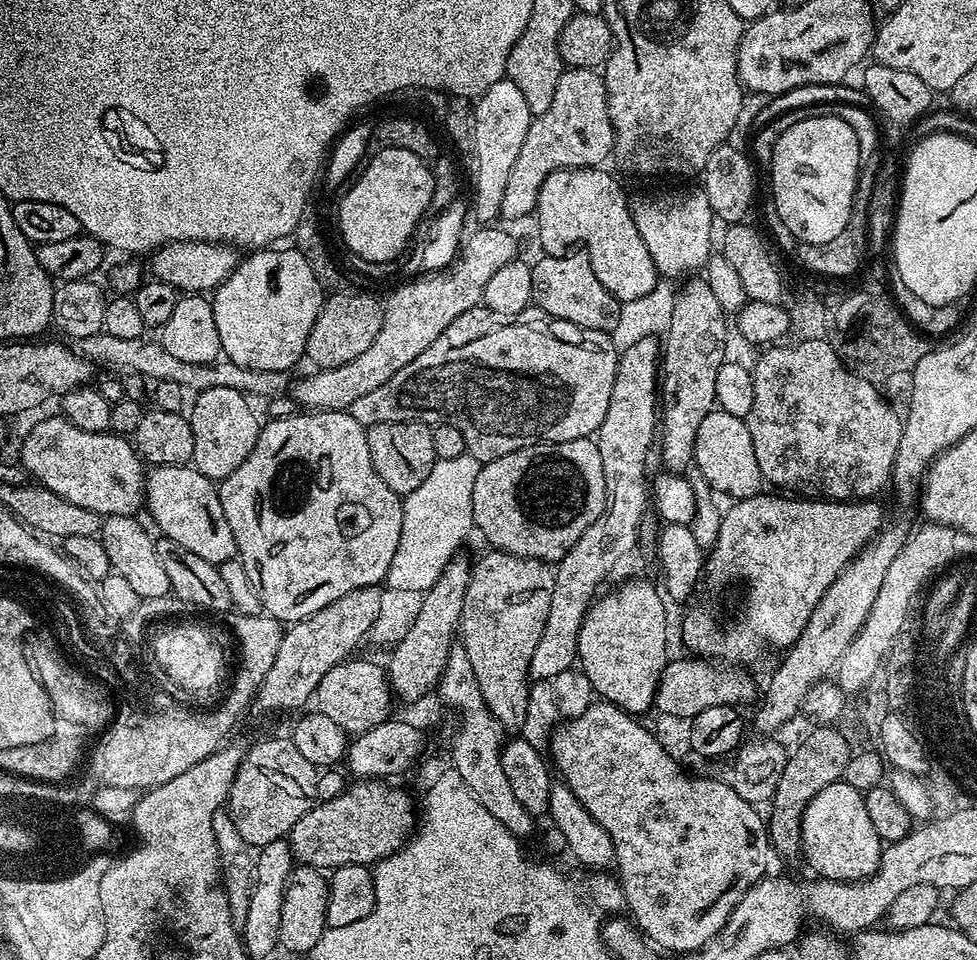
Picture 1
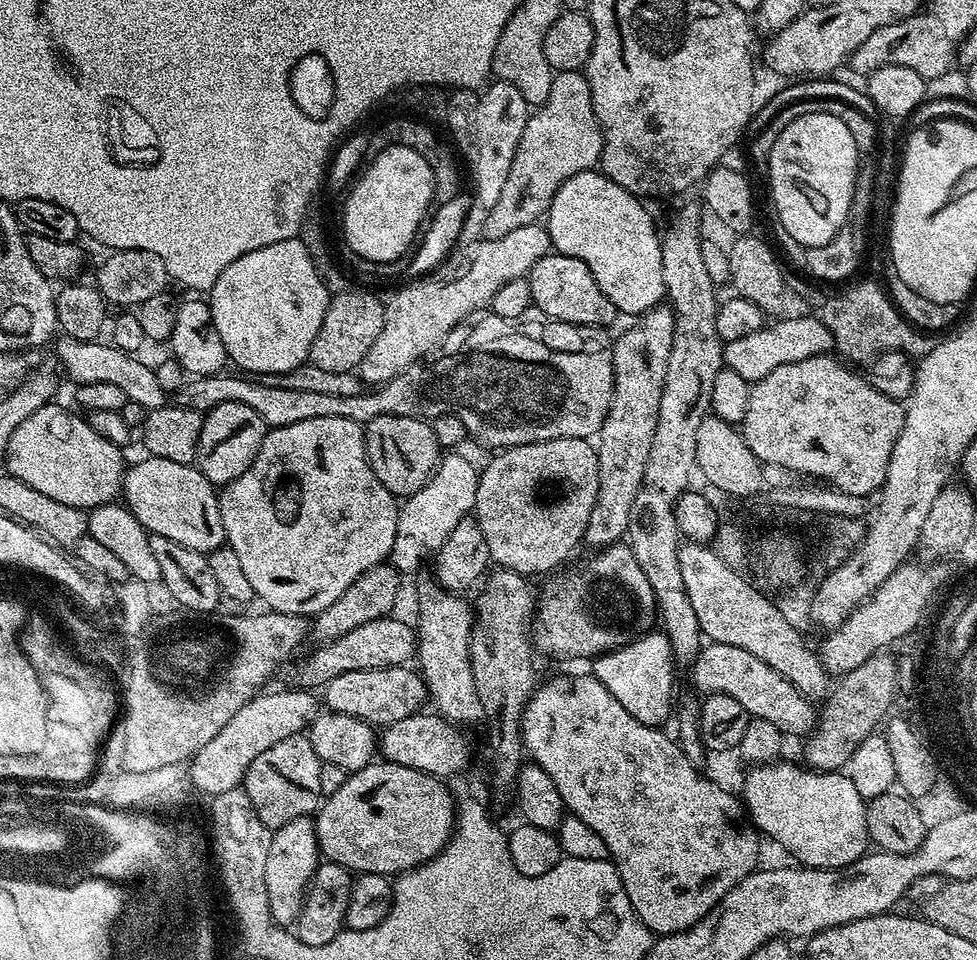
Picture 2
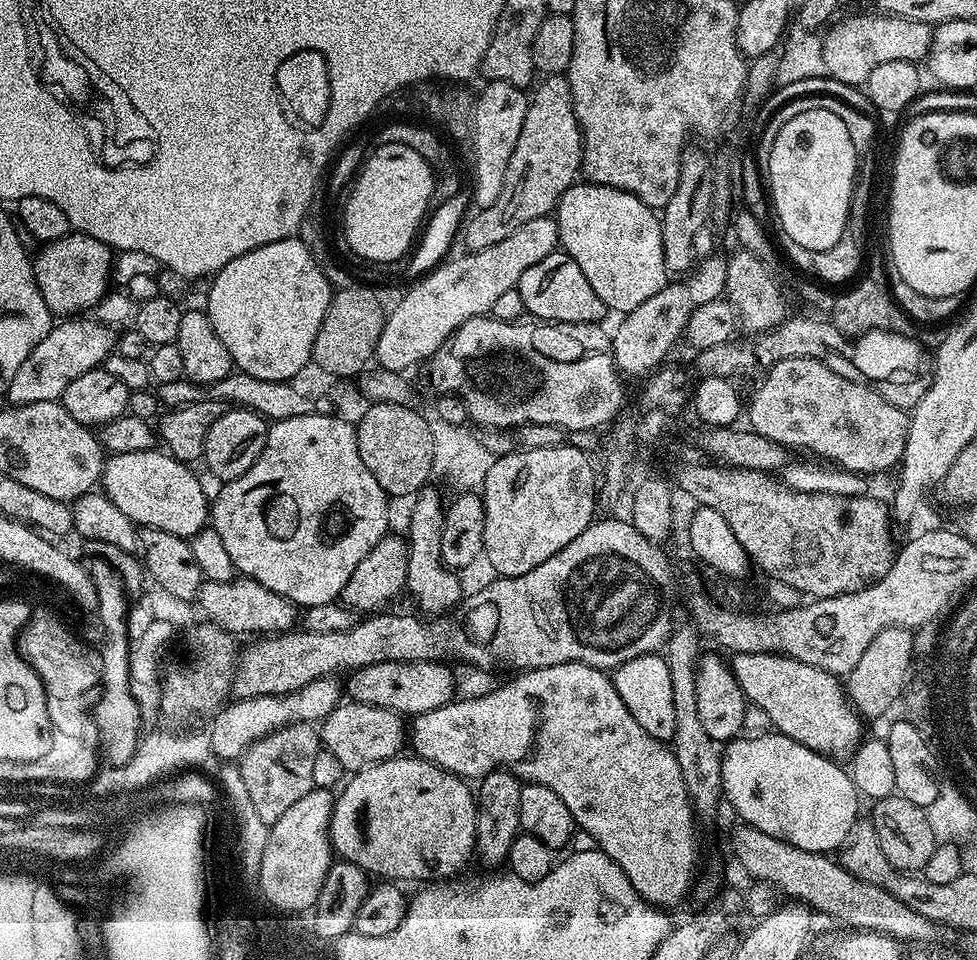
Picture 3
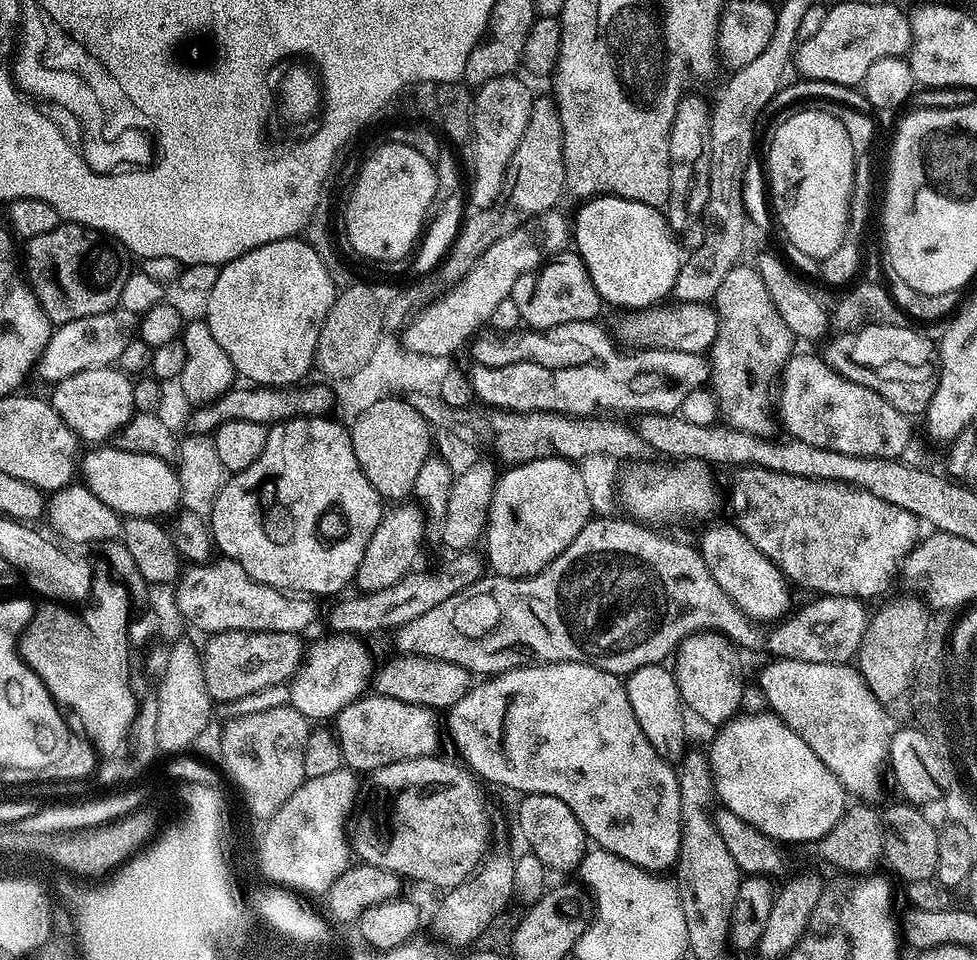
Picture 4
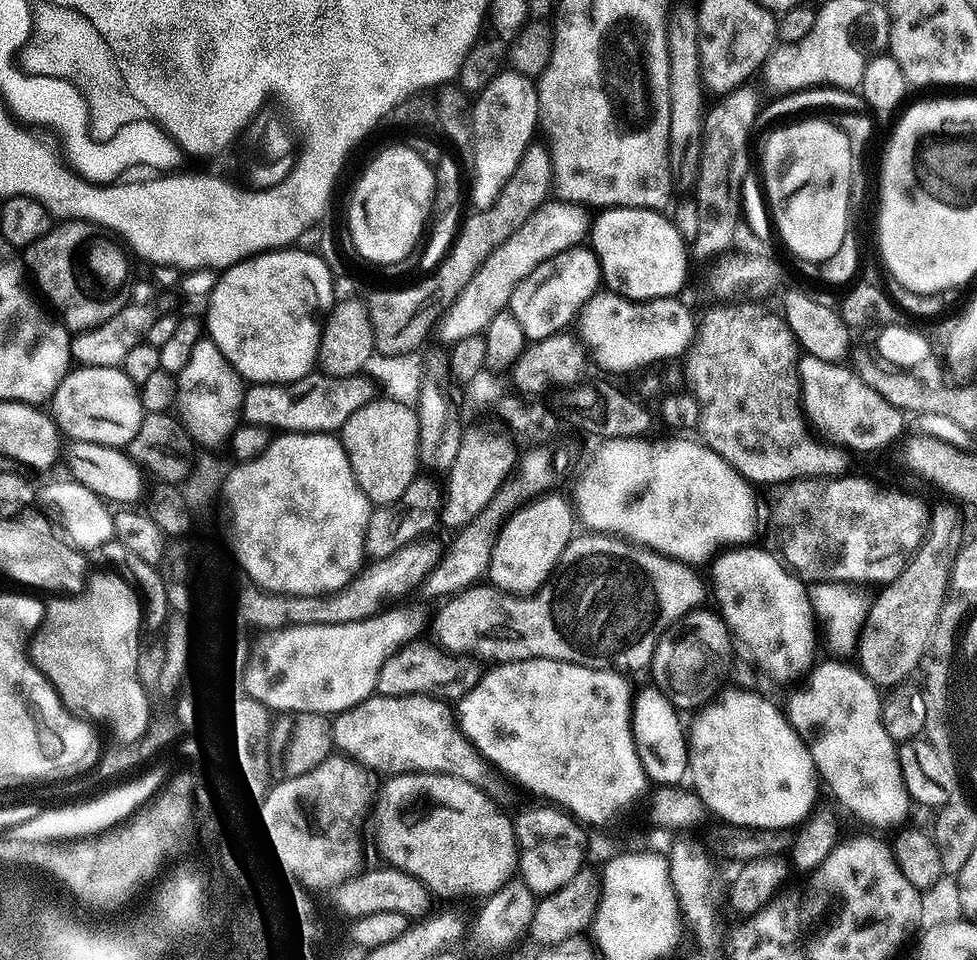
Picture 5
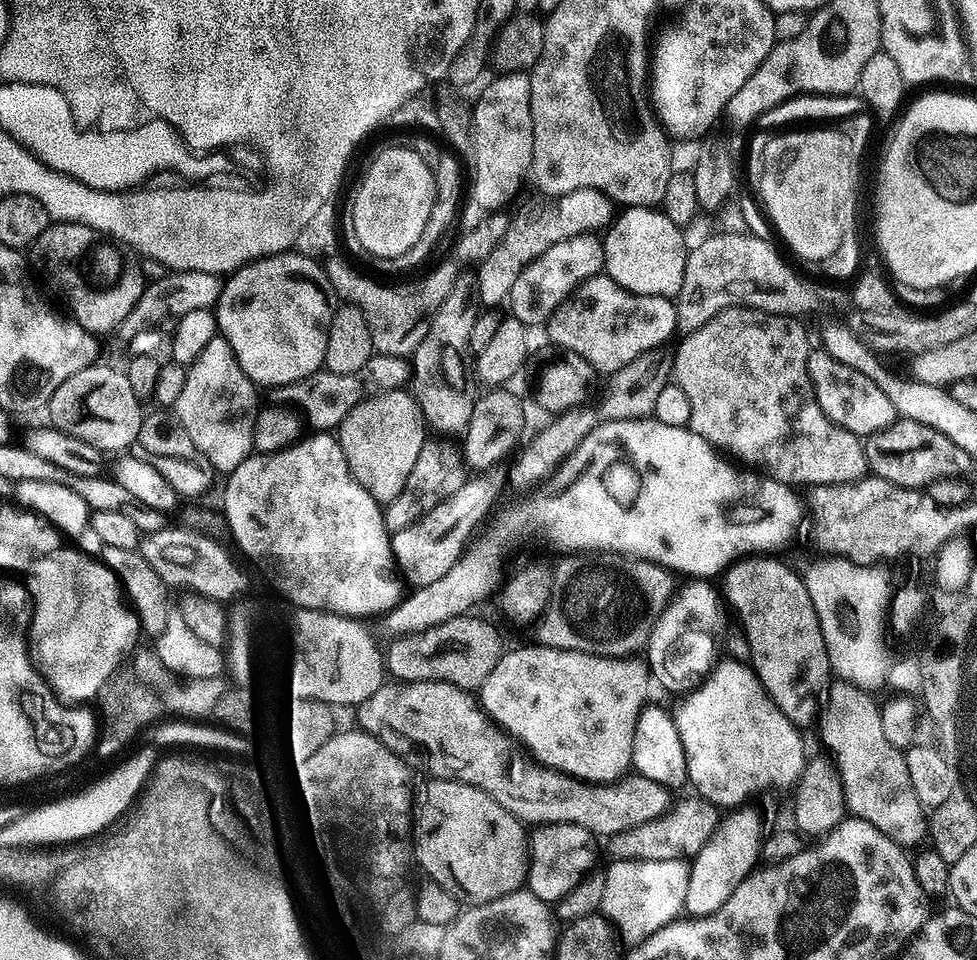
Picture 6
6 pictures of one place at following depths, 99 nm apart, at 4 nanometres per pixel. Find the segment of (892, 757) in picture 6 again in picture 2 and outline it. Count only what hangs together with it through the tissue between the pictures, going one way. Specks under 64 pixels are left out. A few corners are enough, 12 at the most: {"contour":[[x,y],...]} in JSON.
{"contour":[[729,644],[694,658],[700,694],[807,737],[818,708],[793,681]]}

